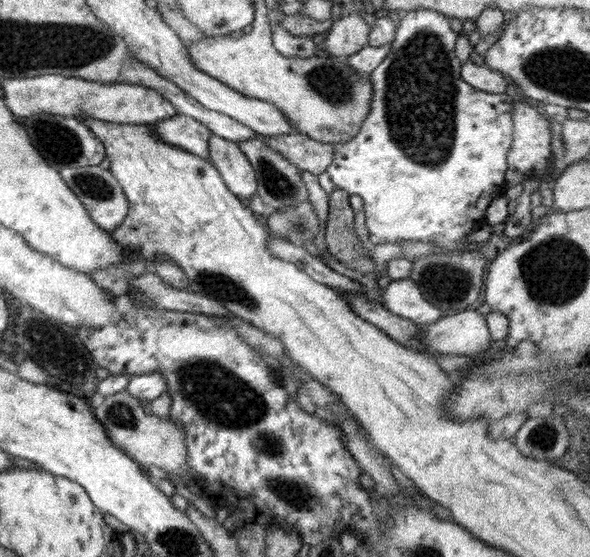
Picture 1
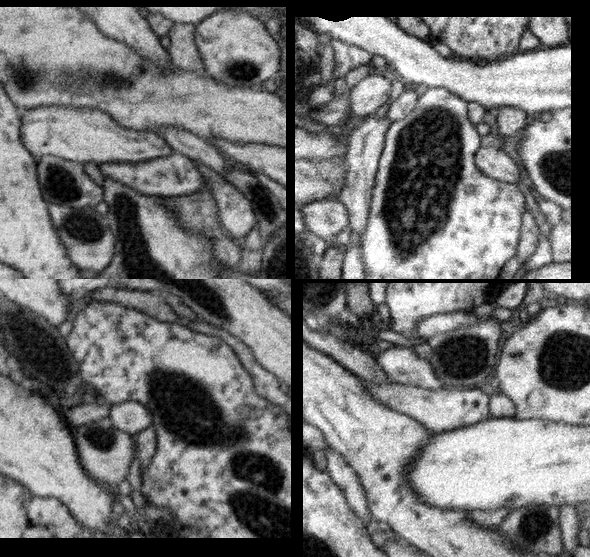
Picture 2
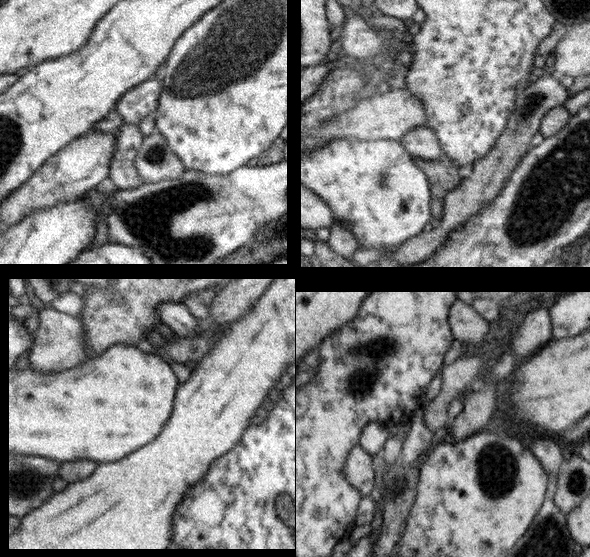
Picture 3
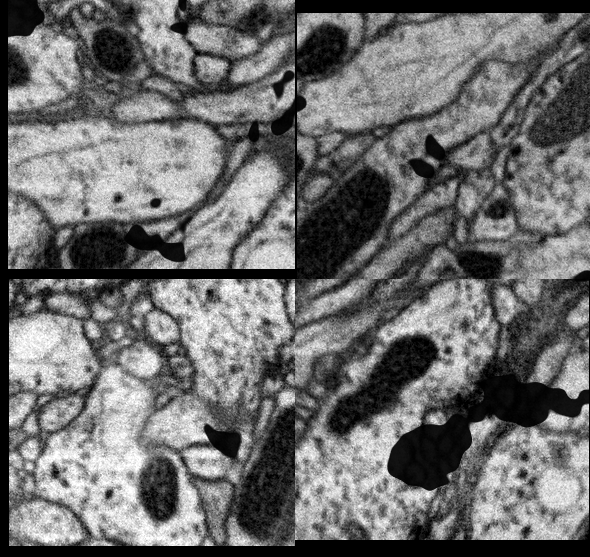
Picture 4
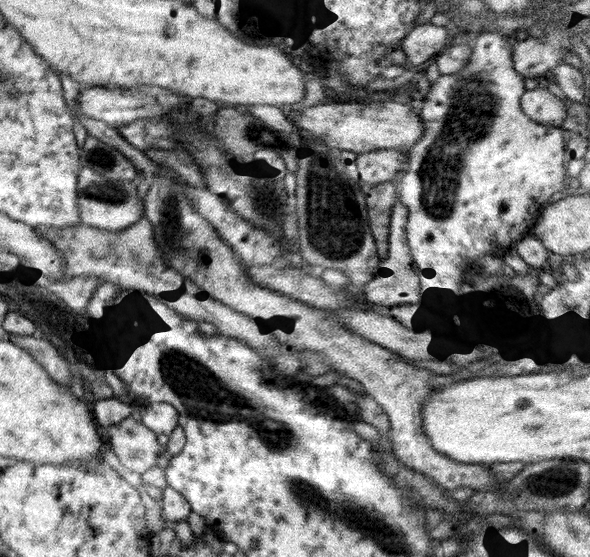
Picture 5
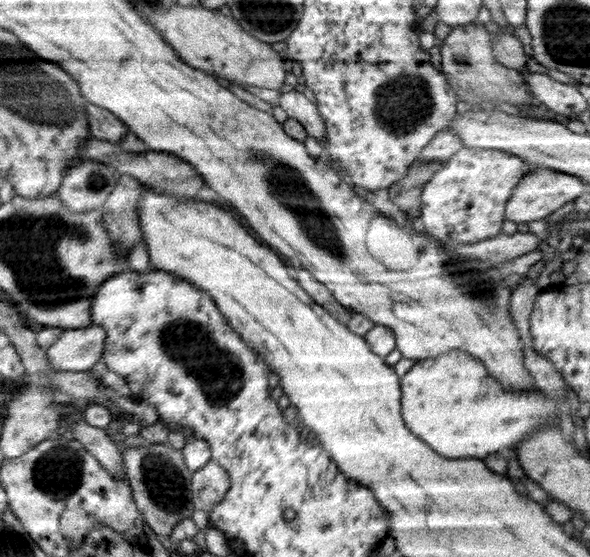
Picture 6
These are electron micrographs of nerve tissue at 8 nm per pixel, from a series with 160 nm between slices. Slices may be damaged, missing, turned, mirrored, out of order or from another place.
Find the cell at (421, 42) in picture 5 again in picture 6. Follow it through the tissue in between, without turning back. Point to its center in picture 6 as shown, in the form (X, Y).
(459, 6)

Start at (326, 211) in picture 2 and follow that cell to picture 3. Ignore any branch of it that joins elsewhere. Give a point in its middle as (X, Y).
(422, 143)

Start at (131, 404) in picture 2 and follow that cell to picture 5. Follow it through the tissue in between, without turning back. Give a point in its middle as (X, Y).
(160, 418)

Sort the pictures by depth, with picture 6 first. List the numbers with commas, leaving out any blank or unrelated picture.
6, 3, 4, 5, 2, 1

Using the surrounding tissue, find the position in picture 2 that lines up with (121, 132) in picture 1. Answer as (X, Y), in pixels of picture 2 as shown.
(124, 170)

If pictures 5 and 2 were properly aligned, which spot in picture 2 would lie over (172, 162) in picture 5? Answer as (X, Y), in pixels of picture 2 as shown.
(139, 202)

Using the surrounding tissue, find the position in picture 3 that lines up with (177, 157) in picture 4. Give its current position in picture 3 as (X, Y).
(111, 390)

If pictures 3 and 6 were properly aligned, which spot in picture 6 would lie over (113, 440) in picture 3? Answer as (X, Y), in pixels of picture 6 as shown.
(464, 433)

